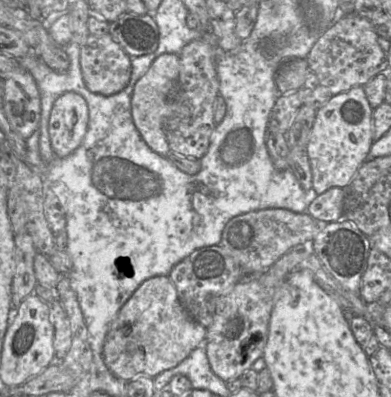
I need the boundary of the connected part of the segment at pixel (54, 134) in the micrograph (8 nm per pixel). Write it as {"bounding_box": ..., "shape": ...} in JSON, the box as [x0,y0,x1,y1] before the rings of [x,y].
{"bounding_box":[49,91,88,157],"shape":[[[69,91],[55,100],[49,119],[49,136],[56,157],[67,157],[81,145],[88,122],[88,105],[80,94]]]}

